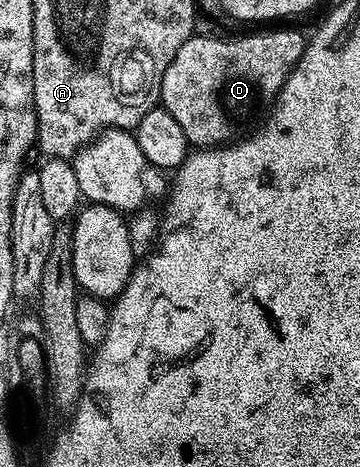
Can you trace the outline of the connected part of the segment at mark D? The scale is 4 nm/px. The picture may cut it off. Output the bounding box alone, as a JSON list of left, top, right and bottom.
[160,30,306,147]

